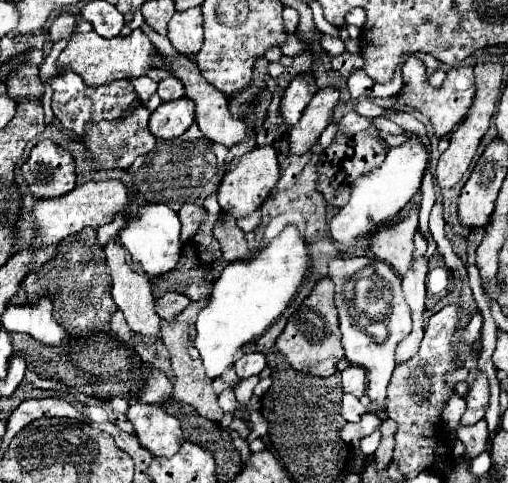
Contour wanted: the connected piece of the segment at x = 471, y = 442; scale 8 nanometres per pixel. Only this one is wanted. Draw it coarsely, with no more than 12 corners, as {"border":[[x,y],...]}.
{"border":[[487,421],[459,427],[457,439],[465,457],[473,459],[489,447]]}

